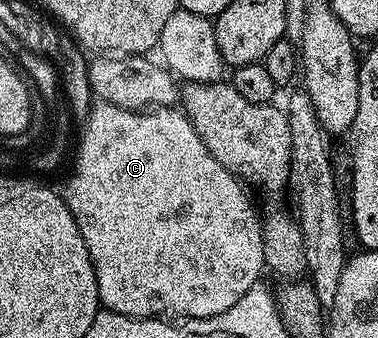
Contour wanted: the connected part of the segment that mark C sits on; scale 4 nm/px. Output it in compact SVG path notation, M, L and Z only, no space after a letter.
M99 102L92 105L90 113L87 114L85 121L82 123L83 135L79 138L79 151L75 154L75 171L67 178L67 187L62 187L61 193L65 204L69 208L69 212L73 212L73 220L77 220L77 228L81 228L81 240L85 240L85 248L89 248L89 256L93 264L93 272L97 276L97 292L99 300L104 310L112 310L121 316L129 316L130 318L158 318L160 320L186 320L188 318L208 318L209 316L217 316L221 312L229 312L229 308L233 308L233 304L237 304L237 300L241 300L241 296L245 296L245 292L249 292L249 288L253 288L260 281L259 273L264 273L265 263L263 260L263 223L260 215L257 213L257 206L251 203L251 198L246 194L244 183L235 175L230 174L227 169L217 161L209 152L209 148L205 148L205 144L201 140L201 136L197 136L197 132L193 128L193 124L187 119L186 114L175 108L152 108L149 110L126 110L120 106L114 106L108 102Z

